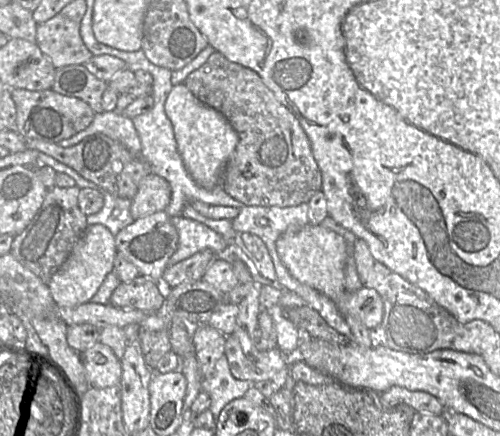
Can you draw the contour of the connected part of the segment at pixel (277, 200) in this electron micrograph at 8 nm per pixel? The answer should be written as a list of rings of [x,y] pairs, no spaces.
[[[214,52],[204,65],[187,76],[183,84],[198,100],[220,112],[239,137],[221,176],[220,187],[229,196],[244,206],[291,207],[308,203],[317,192],[322,192],[321,172],[304,129],[296,116],[277,100],[255,71]]]

